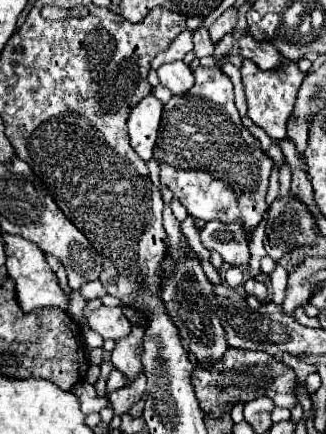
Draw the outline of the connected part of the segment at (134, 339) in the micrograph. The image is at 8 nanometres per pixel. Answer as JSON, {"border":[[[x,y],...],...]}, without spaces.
{"border":[[[133,325],[133,331],[129,337],[119,339],[117,347],[111,353],[113,367],[129,381],[133,383],[141,375],[141,343],[143,343],[143,331],[141,325]]]}

